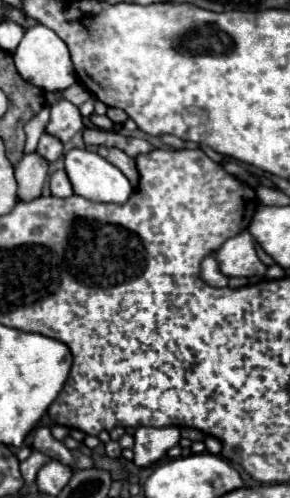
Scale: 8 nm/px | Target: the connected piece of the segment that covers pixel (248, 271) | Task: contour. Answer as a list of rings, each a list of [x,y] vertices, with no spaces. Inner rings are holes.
[[[247,229],[227,239],[215,251],[215,259],[219,261],[219,269],[225,277],[253,277],[253,275],[263,277],[267,269],[265,265],[261,265],[255,253],[253,237]]]

